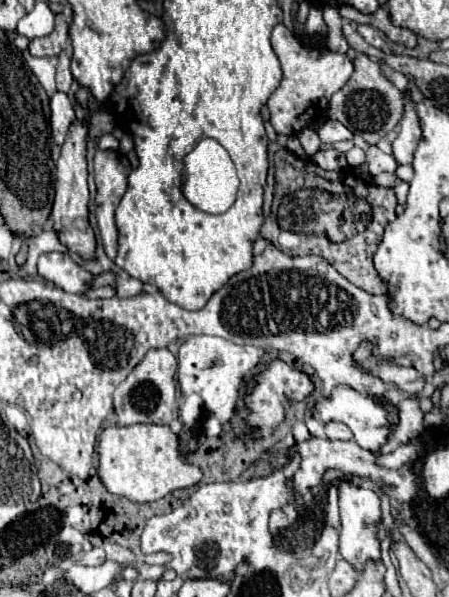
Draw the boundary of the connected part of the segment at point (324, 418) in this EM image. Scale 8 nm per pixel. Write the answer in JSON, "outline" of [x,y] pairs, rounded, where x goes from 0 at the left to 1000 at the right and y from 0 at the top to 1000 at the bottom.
{"outline":[[[751,647],[737,663],[728,663],[724,670],[710,670],[697,680],[697,700],[710,704],[719,714],[728,707],[759,707],[768,714],[782,717],[782,724],[791,727],[791,740],[813,750],[813,754],[840,754],[862,740],[866,730],[866,707],[862,707],[862,693],[857,687],[826,667],[826,663],[804,663],[795,660],[795,653],[777,650],[777,647]]]}

